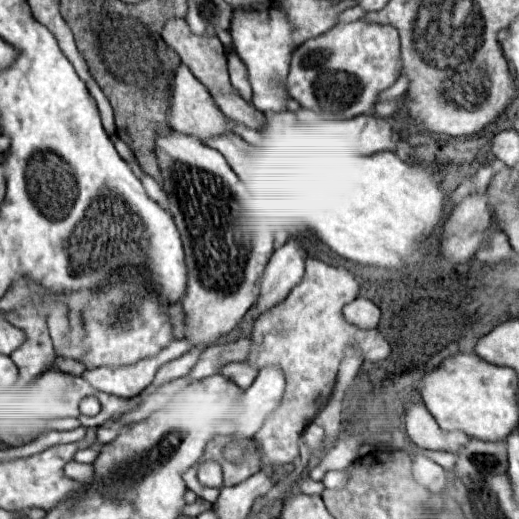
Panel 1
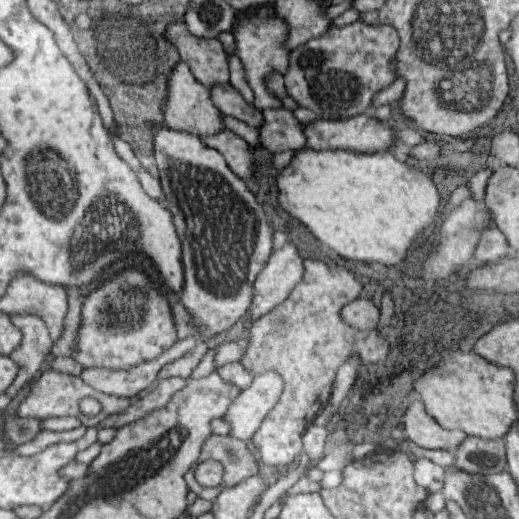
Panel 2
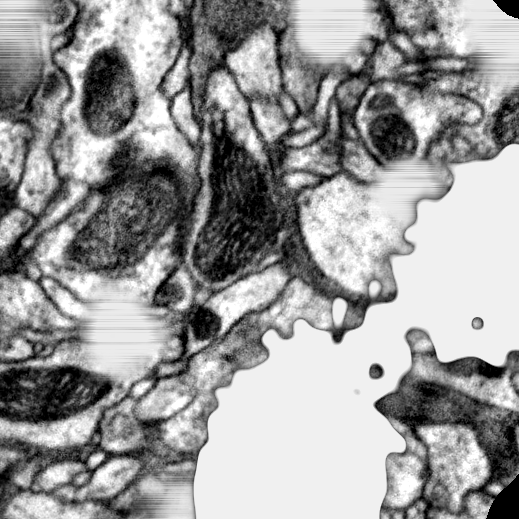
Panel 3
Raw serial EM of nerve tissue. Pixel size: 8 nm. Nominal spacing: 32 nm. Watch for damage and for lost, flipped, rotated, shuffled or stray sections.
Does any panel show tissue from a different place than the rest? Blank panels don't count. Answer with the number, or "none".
none

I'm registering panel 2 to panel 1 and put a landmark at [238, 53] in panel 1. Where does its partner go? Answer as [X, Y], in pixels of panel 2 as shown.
[238, 53]

